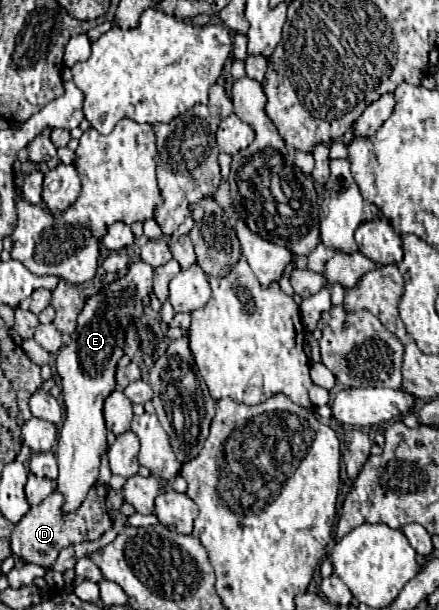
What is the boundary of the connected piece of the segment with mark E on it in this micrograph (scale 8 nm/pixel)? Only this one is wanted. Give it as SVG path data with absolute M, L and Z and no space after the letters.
M134 260L128 272L106 284L98 294L86 298L78 316L78 326L72 334L72 344L62 346L56 358L56 370L62 380L62 396L66 404L66 422L58 434L58 490L64 494L64 510L74 512L86 498L88 490L96 484L100 456L106 452L106 426L104 426L104 400L116 386L114 374L118 360L124 356L124 334L132 318L144 314L144 304L152 294L154 268L144 260Z

